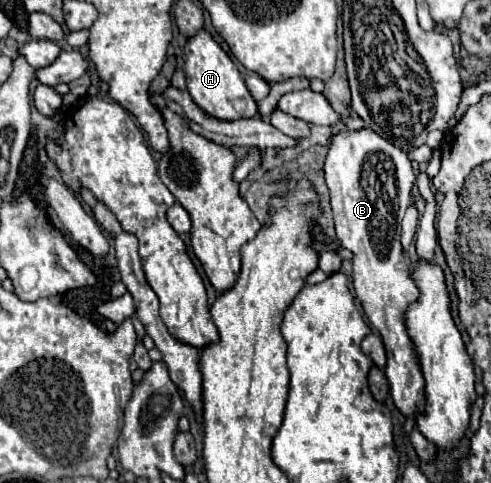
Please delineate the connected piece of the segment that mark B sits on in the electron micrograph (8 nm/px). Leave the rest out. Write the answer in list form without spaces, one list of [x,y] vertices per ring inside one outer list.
[[[369,128],[343,130],[331,136],[325,160],[325,182],[341,246],[353,252],[355,294],[363,304],[365,316],[379,330],[387,350],[385,376],[395,406],[405,418],[415,418],[423,412],[425,382],[403,314],[411,302],[419,300],[419,288],[411,278],[411,266],[401,244],[401,222],[415,186],[411,160],[401,148],[383,140]]]

